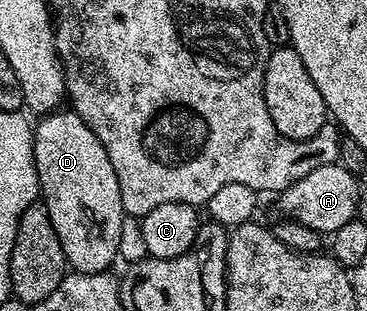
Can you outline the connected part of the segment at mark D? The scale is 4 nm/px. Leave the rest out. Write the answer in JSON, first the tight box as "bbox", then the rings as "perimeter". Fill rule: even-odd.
{"bbox":[32,108,124,274],"perimeter":[[[70,108],[41,115],[32,131],[40,202],[52,220],[52,228],[56,228],[56,236],[60,236],[67,267],[79,274],[107,273],[122,246],[124,211],[120,184],[104,144],[96,140],[96,132]]]}

